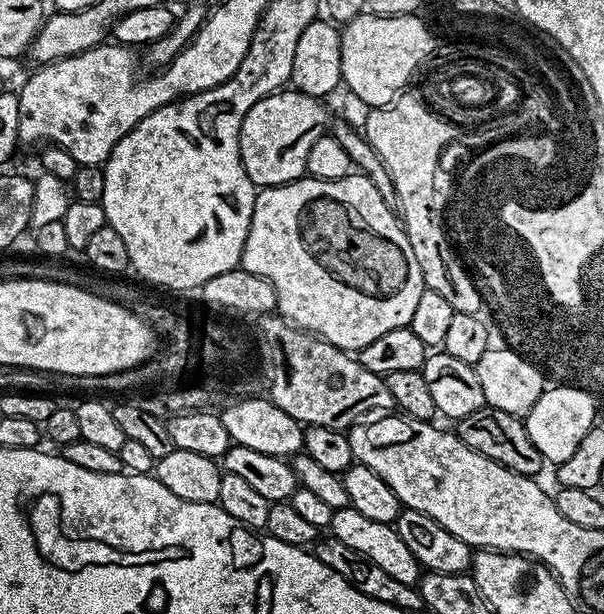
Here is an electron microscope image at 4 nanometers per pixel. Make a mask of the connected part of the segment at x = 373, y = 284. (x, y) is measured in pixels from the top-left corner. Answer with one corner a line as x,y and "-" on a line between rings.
354,173
343,177
339,181
319,181
302,177
293,183
284,183
278,187
262,187
257,192
255,209
251,213
251,229
247,233
247,241
243,245
240,266
247,273
255,273
267,281
275,289
277,298
277,311
281,318
288,319
294,327
301,328
318,339
326,339
341,351
356,353
361,351
371,341
383,337
383,333
391,333
391,329
408,327
411,317
415,317
415,308
419,297
426,291
425,278
419,269
419,261
415,261
415,249
411,249
411,241
405,235
405,228
394,208
379,197
379,189
371,185
371,181
362,173

